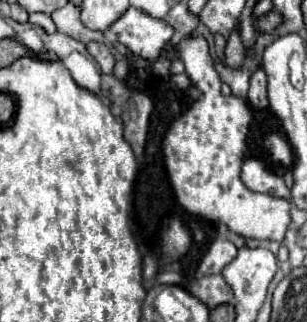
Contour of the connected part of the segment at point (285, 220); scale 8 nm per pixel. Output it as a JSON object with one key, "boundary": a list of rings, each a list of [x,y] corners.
{"boundary":[[[187,37],[179,45],[179,59],[185,65],[185,75],[189,77],[191,85],[201,91],[199,101],[195,101],[186,109],[167,129],[163,137],[163,159],[165,169],[171,181],[171,187],[177,195],[179,205],[189,211],[191,215],[205,217],[209,221],[219,221],[229,227],[229,231],[251,237],[251,239],[283,239],[285,231],[291,223],[291,203],[289,199],[279,199],[273,195],[263,195],[249,191],[241,181],[241,165],[245,161],[247,140],[251,132],[253,113],[247,101],[241,101],[235,95],[221,93],[221,79],[213,67],[207,41],[203,37]]]}

